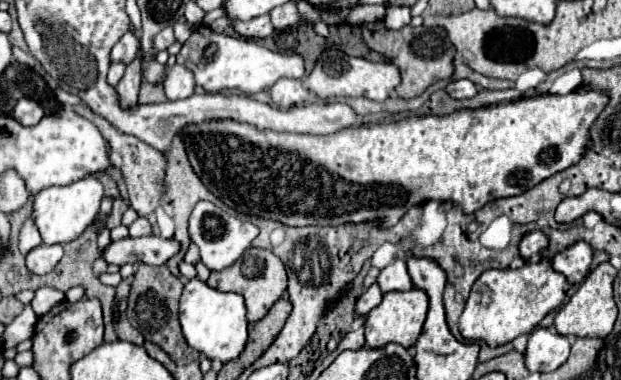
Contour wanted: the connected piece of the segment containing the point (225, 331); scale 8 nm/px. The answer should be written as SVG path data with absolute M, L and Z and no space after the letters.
M192 278L184 286L180 298L180 324L186 342L198 352L206 354L210 360L218 358L220 362L228 362L238 358L248 338L248 320L242 296L210 288L200 278Z

